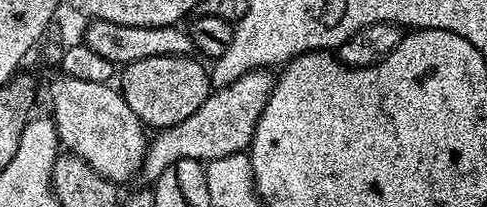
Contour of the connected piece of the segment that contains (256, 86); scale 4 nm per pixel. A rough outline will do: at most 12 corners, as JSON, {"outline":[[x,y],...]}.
{"outline":[[270,69],[212,89],[148,141],[141,178],[173,160],[244,153],[273,92]]}

